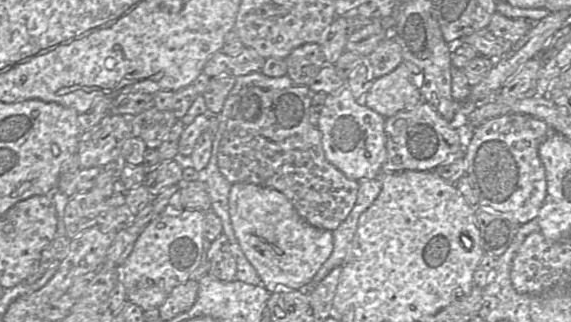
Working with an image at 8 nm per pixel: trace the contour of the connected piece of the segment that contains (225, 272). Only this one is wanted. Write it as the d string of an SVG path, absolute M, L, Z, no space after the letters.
M222 232L208 251L209 274L218 280L231 282L237 280L237 263L230 242Z

